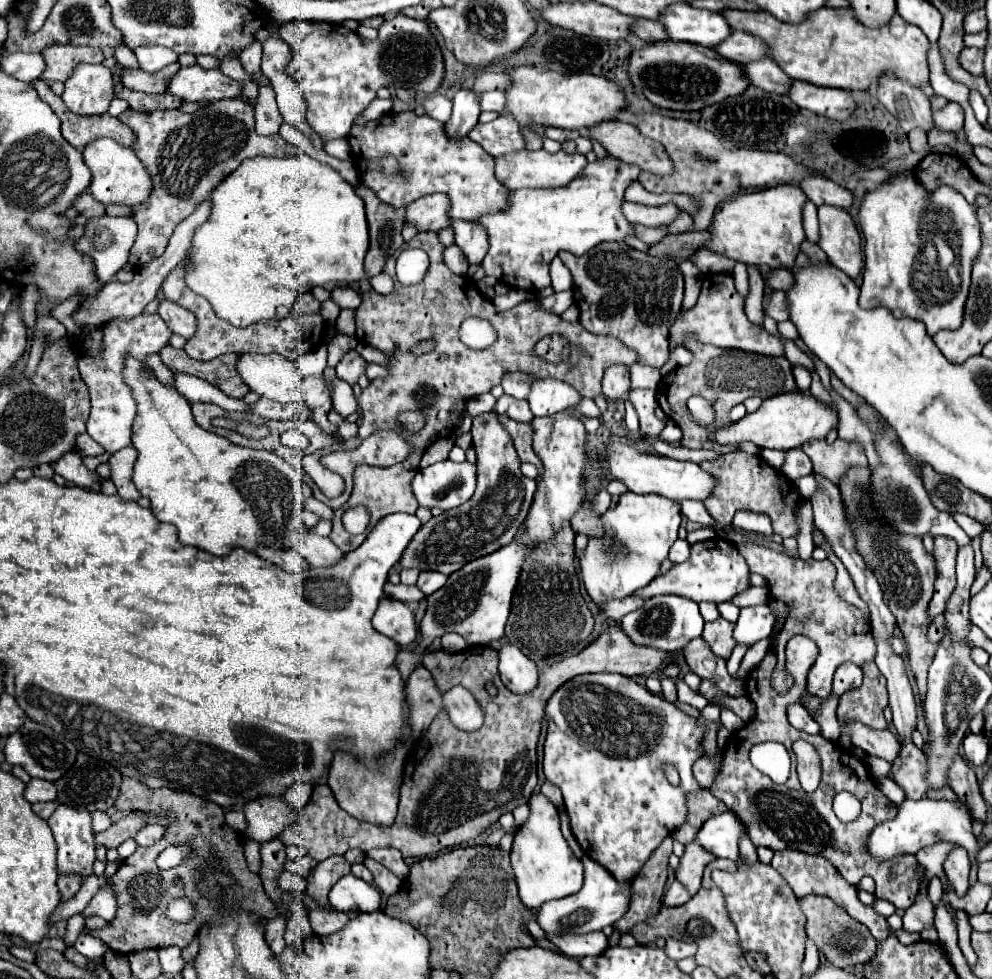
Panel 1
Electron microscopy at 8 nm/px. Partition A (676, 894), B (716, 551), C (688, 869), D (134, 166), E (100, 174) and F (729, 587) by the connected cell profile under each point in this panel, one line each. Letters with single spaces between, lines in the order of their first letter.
A
B F
C
D E

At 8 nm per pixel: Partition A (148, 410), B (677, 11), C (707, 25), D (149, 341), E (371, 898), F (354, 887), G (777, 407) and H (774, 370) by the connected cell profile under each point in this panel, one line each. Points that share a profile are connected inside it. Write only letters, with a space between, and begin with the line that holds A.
A
B C
D
E F
G
H

